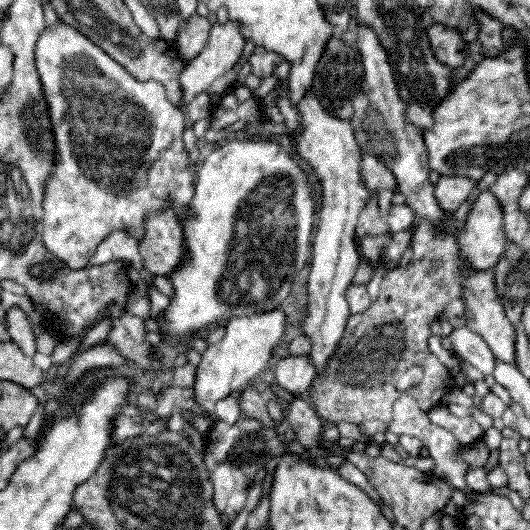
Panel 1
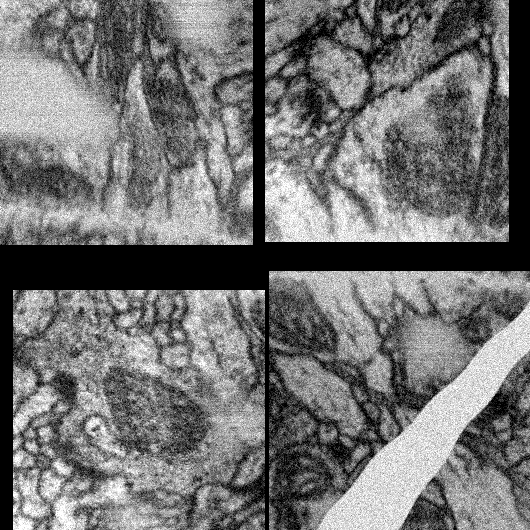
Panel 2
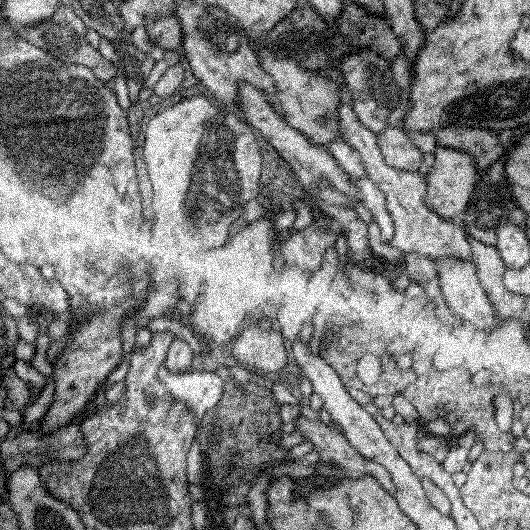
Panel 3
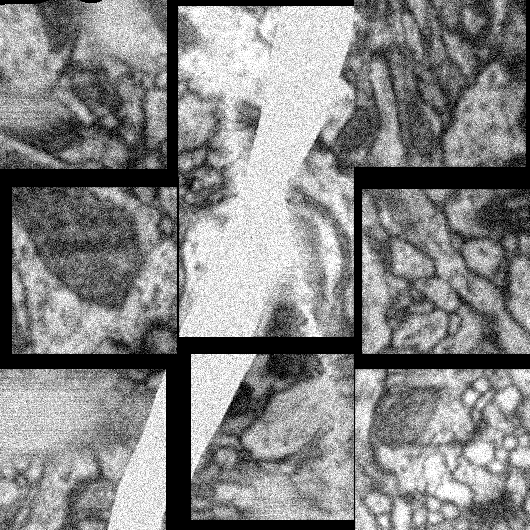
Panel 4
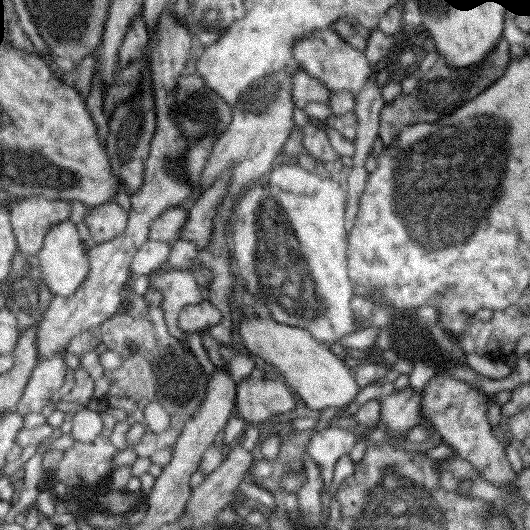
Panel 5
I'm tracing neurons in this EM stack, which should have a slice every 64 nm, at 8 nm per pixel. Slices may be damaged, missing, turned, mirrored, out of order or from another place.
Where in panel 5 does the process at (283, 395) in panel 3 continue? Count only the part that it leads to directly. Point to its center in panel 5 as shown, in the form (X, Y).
(249, 437)

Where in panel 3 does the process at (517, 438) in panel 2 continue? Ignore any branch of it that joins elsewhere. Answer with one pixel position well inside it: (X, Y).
(17, 394)

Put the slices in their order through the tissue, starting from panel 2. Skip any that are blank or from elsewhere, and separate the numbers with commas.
2, 1, 4, 5, 3

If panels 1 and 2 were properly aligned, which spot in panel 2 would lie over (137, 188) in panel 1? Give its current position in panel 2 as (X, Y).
(380, 203)

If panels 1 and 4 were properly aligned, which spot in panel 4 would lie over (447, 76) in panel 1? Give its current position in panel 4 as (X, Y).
(435, 109)

